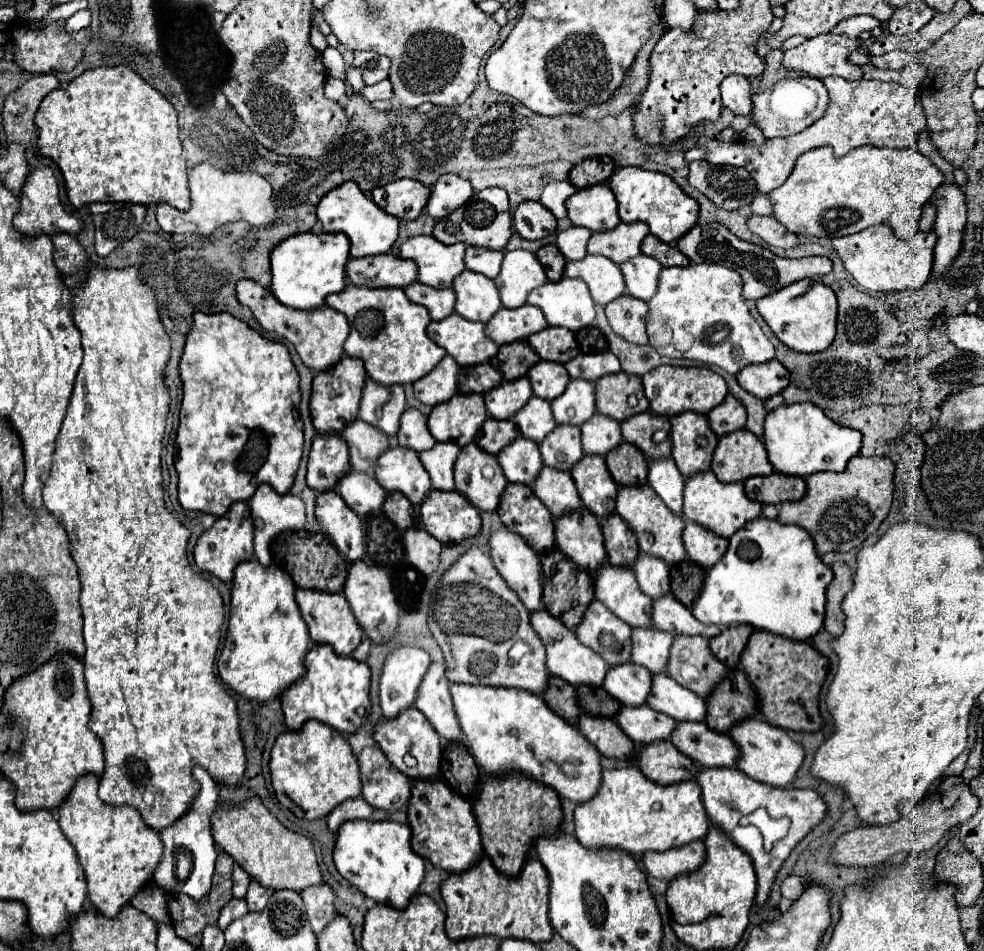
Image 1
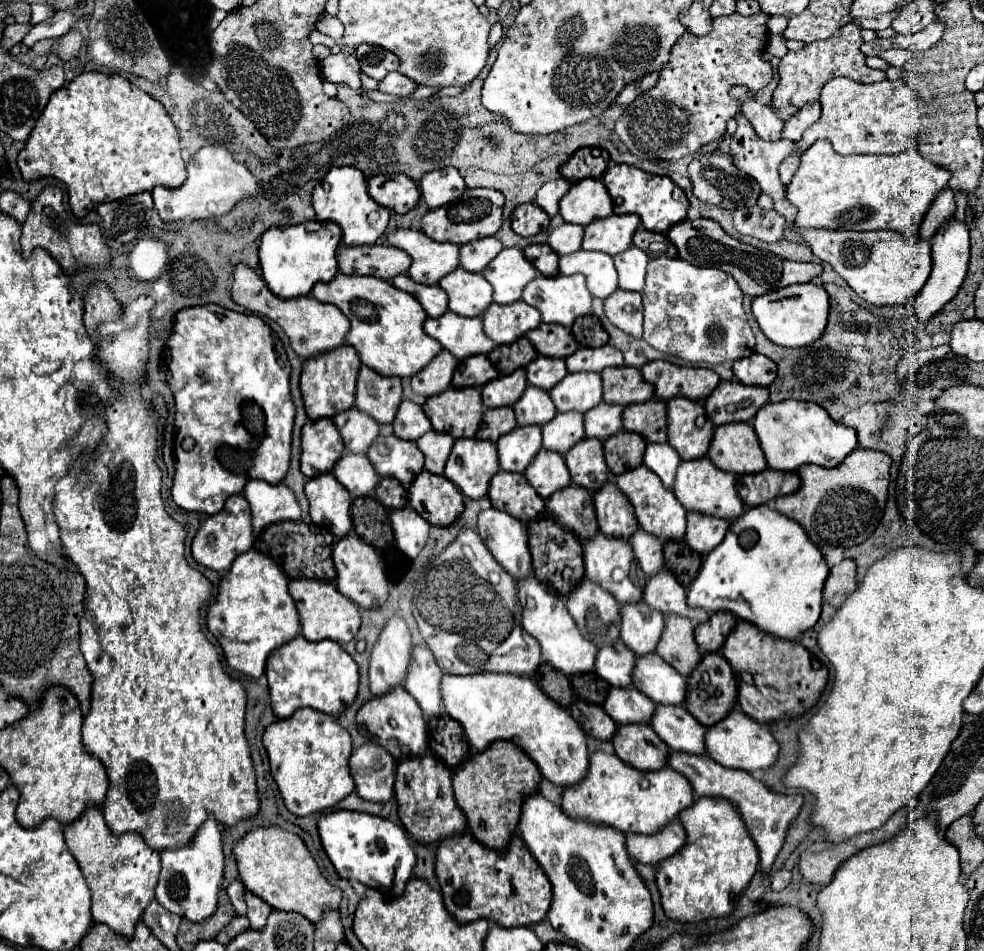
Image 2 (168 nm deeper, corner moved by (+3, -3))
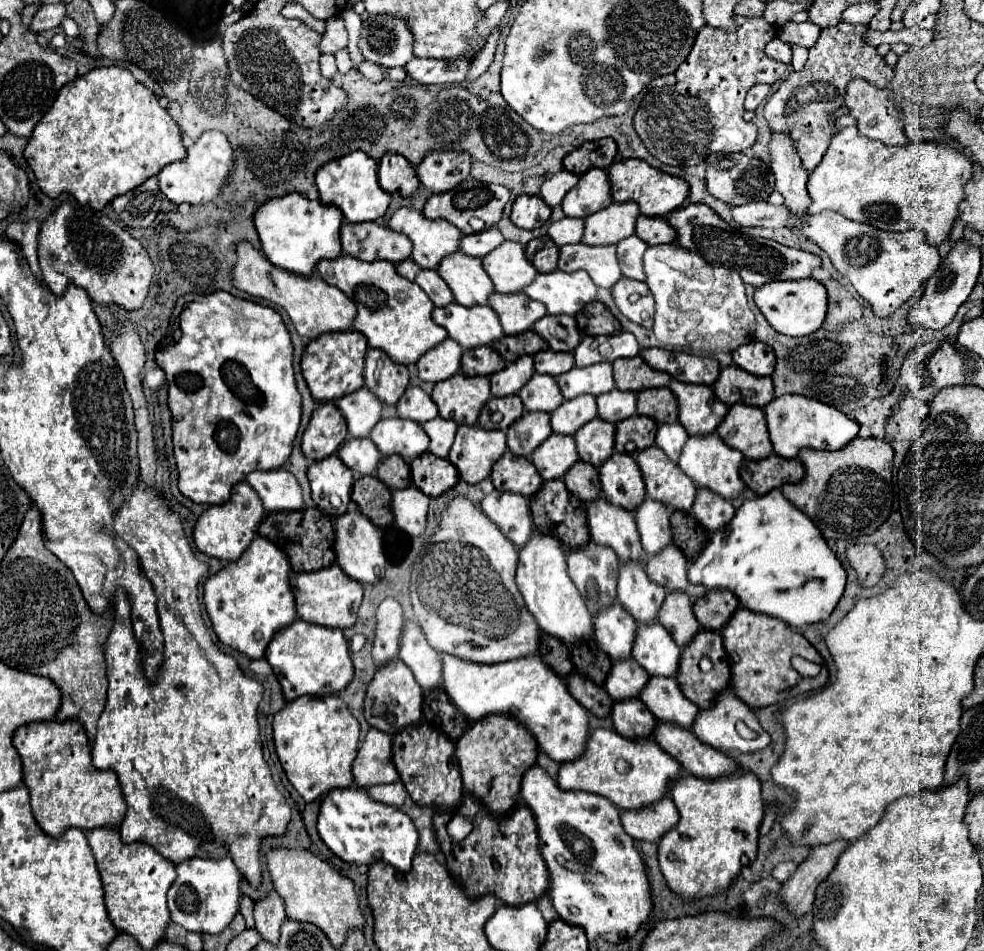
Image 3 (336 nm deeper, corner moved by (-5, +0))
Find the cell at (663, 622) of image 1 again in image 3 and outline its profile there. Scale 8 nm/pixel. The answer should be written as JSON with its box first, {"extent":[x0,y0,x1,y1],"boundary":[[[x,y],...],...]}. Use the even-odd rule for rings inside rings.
{"extent":[645,545,707,601],"boundary":[[[675,545],[665,547],[665,551],[661,551],[659,555],[653,555],[647,561],[645,571],[647,571],[649,579],[657,585],[663,585],[667,589],[667,593],[683,591],[693,601],[707,595],[705,587],[689,583],[689,579],[687,579],[687,561]]]}

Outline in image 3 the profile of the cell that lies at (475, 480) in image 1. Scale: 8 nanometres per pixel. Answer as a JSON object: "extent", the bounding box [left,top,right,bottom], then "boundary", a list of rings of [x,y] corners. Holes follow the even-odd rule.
{"extent":[449,425,507,485],"boundary":[[[461,425],[449,451],[449,461],[457,467],[459,477],[469,485],[477,485],[491,475],[493,463],[507,451],[503,431],[487,431],[479,425]]]}

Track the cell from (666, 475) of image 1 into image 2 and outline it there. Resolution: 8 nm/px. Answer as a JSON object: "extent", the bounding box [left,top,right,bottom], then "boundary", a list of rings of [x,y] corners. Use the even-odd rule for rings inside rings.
{"extent":[643,442,681,488],"boundary":[[[669,442],[647,444],[643,464],[661,478],[665,488],[673,488],[673,474],[677,472],[679,462],[681,462],[679,452],[673,450],[673,446]]]}

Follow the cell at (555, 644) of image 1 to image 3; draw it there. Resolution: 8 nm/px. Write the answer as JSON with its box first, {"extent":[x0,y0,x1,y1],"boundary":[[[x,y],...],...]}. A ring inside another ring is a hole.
{"extent":[517,535,593,645],"boundary":[[[533,535],[527,545],[519,551],[517,587],[525,599],[529,613],[535,617],[543,633],[553,635],[565,645],[585,643],[593,639],[593,619],[581,599],[577,587],[567,575],[565,551],[557,539],[549,535]]]}

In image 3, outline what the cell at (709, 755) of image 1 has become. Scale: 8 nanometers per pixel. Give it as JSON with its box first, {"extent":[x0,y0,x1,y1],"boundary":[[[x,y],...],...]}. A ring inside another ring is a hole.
{"extent":[639,677,699,729],"boundary":[[[651,677],[639,699],[659,721],[673,723],[683,729],[691,729],[699,715],[699,707],[695,707],[695,703],[689,703],[689,699],[681,695],[675,679]]]}

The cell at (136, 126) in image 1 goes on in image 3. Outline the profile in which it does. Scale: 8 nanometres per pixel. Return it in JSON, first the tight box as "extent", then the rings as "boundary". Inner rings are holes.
{"extent":[25,67,187,211],"boundary":[[[97,67],[87,75],[73,79],[61,91],[51,109],[45,113],[45,119],[33,129],[33,135],[25,147],[25,159],[33,169],[39,187],[49,197],[59,193],[71,193],[81,205],[89,205],[95,211],[101,211],[111,199],[139,187],[149,177],[159,175],[159,171],[173,163],[185,159],[187,149],[181,141],[181,129],[173,117],[163,109],[151,89],[135,81],[131,71],[125,67]]]}

